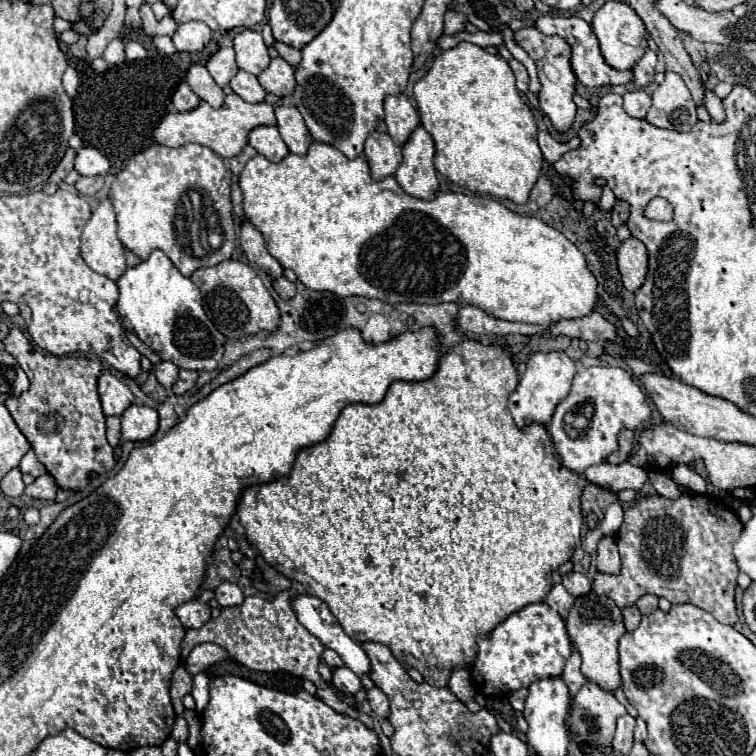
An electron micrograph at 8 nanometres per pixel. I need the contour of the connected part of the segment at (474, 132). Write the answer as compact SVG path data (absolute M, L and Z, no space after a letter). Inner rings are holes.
M459 43L457 47L443 51L427 71L427 75L415 83L415 101L419 105L421 125L429 131L435 141L435 169L473 193L485 193L513 203L527 203L531 189L535 187L543 155L537 145L537 123L531 109L523 103L511 67L505 59L489 55L473 43Z

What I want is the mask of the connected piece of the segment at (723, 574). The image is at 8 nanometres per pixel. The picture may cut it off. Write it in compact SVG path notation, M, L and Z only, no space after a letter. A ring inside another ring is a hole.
M683 493L679 499L661 495L639 497L635 505L625 509L623 525L617 531L621 571L618 575L597 572L592 590L613 599L619 609L631 607L639 597L651 593L665 597L669 603L691 603L709 611L717 621L735 625L735 587L739 569L733 557L733 541L739 539L741 529L743 525L731 509L717 507L697 493Z

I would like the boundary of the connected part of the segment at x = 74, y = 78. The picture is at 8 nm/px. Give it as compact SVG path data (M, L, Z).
M69 67L63 75L63 87L65 87L65 93L73 99L77 95L77 87L79 87L79 75L75 73L73 67Z

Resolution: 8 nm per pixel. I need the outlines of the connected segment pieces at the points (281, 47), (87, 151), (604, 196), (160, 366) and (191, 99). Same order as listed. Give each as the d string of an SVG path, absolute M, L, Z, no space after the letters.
M275 43L275 49L277 49L277 53L279 53L289 65L297 67L297 65L301 63L301 51L299 51L299 49L293 49L293 47L285 45L285 43Z
M81 147L77 151L75 171L79 175L107 175L109 167L109 159L101 155L95 147Z
M597 179L597 185L603 189L603 193L601 193L601 201L599 201L599 209L603 209L603 211L609 211L609 209L613 209L613 205L615 205L615 195L613 195L613 191L605 185L605 179Z
M169 361L157 363L157 365L153 367L153 373L155 373L157 381L159 381L161 385L165 385L165 387L171 387L171 385L177 381L177 377L179 377L177 365L173 365L173 363L169 363Z
M181 83L173 95L173 107L177 111L193 111L197 105L201 103L201 99L191 91L191 87L187 83Z

